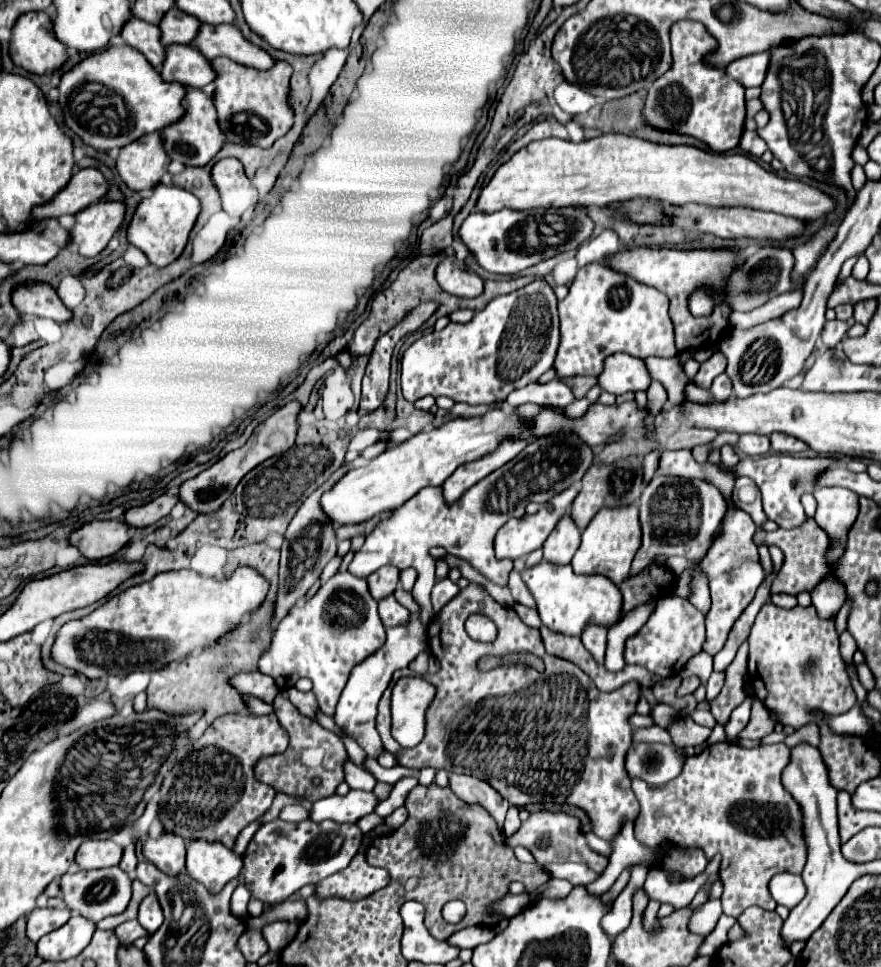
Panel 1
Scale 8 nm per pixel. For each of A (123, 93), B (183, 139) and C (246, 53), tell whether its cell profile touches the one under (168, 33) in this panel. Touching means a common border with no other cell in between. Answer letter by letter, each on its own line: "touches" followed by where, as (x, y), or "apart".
A: apart
B: apart
C: touches (197, 33)

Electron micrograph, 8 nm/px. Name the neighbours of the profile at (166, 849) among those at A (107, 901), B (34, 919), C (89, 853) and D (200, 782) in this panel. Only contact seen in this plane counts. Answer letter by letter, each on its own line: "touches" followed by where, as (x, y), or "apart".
A: apart
B: apart
C: apart
D: touches (175, 834)

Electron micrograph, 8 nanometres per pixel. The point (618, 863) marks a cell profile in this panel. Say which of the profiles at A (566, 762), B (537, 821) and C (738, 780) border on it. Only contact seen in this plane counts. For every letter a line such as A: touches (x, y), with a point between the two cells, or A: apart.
A: touches (620, 827)
B: touches (606, 867)
C: touches (639, 841)

